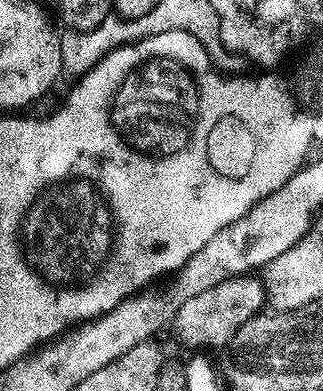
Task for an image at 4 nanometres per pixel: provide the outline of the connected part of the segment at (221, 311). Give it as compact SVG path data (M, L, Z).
M252 275L224 280L219 282L219 286L211 286L211 290L203 290L203 294L195 294L195 298L187 298L187 302L183 302L175 314L171 332L177 335L179 343L197 348L193 350L209 347L224 349L239 326L262 311L264 300L265 291Z

